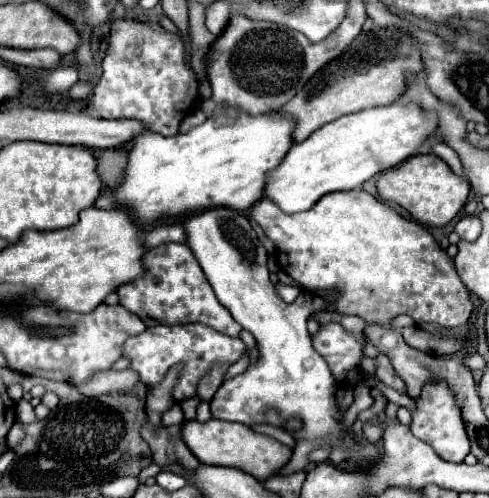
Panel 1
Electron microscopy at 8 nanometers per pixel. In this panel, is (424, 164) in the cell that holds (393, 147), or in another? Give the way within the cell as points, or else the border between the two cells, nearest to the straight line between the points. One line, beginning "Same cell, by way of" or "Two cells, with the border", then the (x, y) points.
Two cells, with the border (378, 176), (388, 169), (401, 165), (406, 159), (417, 154)

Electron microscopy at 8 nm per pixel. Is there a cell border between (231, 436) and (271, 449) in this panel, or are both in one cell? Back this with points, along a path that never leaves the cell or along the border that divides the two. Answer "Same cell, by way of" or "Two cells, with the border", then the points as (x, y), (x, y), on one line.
Same cell, by way of (251, 441)

